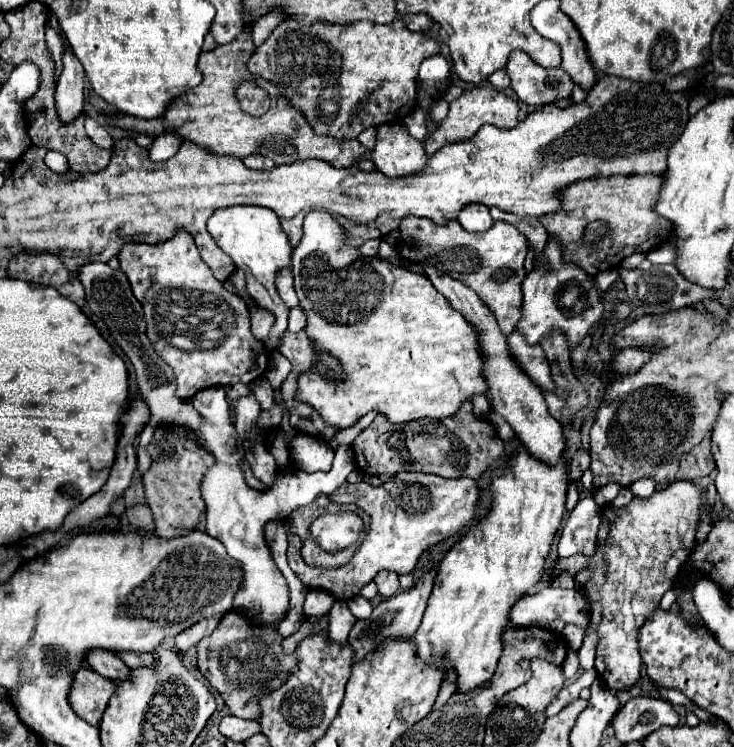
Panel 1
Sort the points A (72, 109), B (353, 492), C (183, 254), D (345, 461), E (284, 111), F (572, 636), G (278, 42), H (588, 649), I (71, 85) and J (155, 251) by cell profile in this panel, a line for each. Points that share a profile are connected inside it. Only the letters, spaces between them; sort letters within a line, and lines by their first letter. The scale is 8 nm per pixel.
A I
B
C J
D
E
F
G
H

